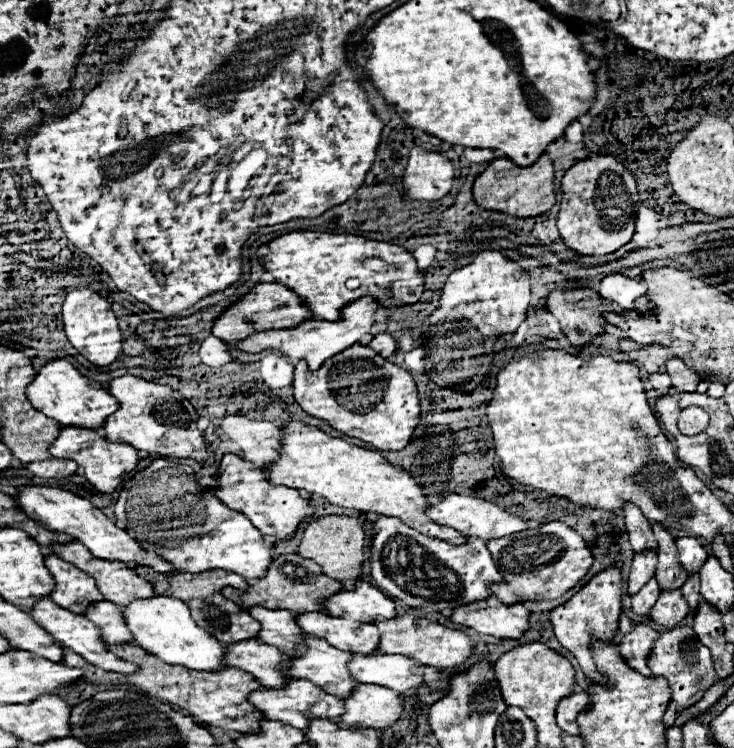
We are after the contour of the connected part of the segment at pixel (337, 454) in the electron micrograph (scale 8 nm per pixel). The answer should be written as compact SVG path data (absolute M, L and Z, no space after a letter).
M290 422L286 428L282 428L282 432L282 456L266 470L272 484L308 490L310 494L324 496L336 506L352 508L358 512L396 516L410 528L426 536L440 538L456 546L466 544L466 538L460 532L438 526L430 518L426 518L426 508L430 506L430 502L426 500L422 488L404 468L390 464L378 450L368 450L342 438L332 438L322 430L306 426L302 422Z

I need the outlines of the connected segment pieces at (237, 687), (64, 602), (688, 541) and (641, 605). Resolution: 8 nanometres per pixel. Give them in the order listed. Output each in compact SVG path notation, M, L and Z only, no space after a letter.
M122 644L122 646L118 646L118 650L120 650L118 654L124 660L130 660L140 666L140 670L136 674L122 676L122 674L114 674L114 672L104 672L102 668L92 666L82 656L78 656L76 652L66 650L66 648L64 648L64 664L82 668L86 672L84 682L90 682L90 684L110 684L110 682L126 680L128 684L138 686L142 692L152 694L168 704L174 704L174 706L186 710L188 714L192 714L196 720L200 720L206 726L216 726L216 728L234 730L234 732L256 732L256 728L260 728L260 720L264 720L264 714L250 704L248 692L254 692L254 688L264 688L264 686L258 684L256 678L252 678L250 674L246 674L238 668L224 668L220 672L198 672L198 670L188 670L182 666L170 666L170 664L158 660L156 656L144 652L136 644L128 644L128 646Z
M50 554L46 556L46 566L56 580L56 590L50 594L50 598L58 606L72 610L74 614L84 614L90 604L104 600L102 592L94 584L94 578L78 570L74 564Z
M678 538L676 546L680 552L680 562L684 564L684 570L688 574L698 574L702 564L708 560L708 552L700 544L700 540L698 538Z
M652 578L636 596L632 596L632 612L640 616L648 616L658 596L660 596L660 588L658 588L658 582Z

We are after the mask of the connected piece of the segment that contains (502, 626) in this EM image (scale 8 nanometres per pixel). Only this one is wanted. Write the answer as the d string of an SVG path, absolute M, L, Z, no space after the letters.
M494 596L484 602L460 606L452 614L452 622L468 626L480 634L518 640L530 628L530 610L526 604L504 606Z

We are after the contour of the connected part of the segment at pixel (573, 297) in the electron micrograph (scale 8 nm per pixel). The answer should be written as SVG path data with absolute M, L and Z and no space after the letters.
M578 288L578 290L556 290L548 296L548 310L554 314L554 318L560 322L566 338L572 342L574 348L584 348L594 336L604 332L606 320L604 320L604 312L616 312L616 314L624 314L624 310L608 300L604 300L598 292L590 290L590 288Z

